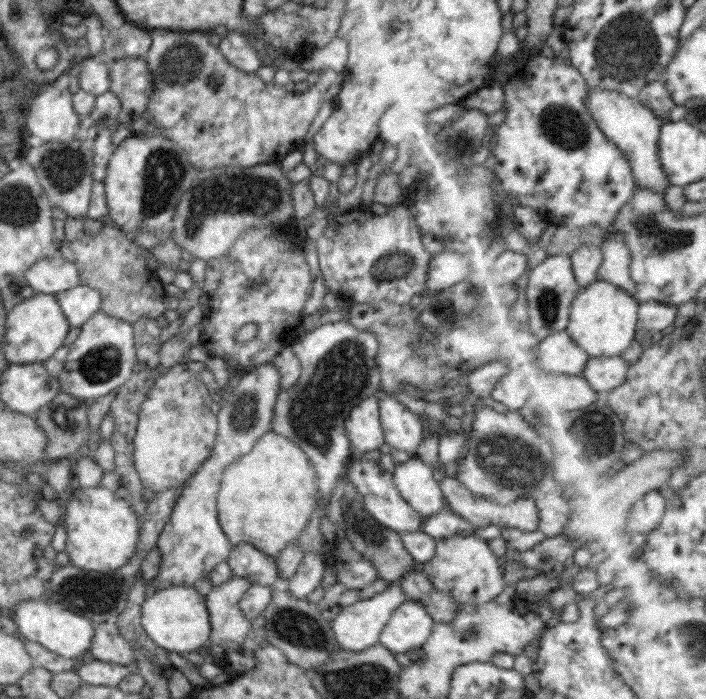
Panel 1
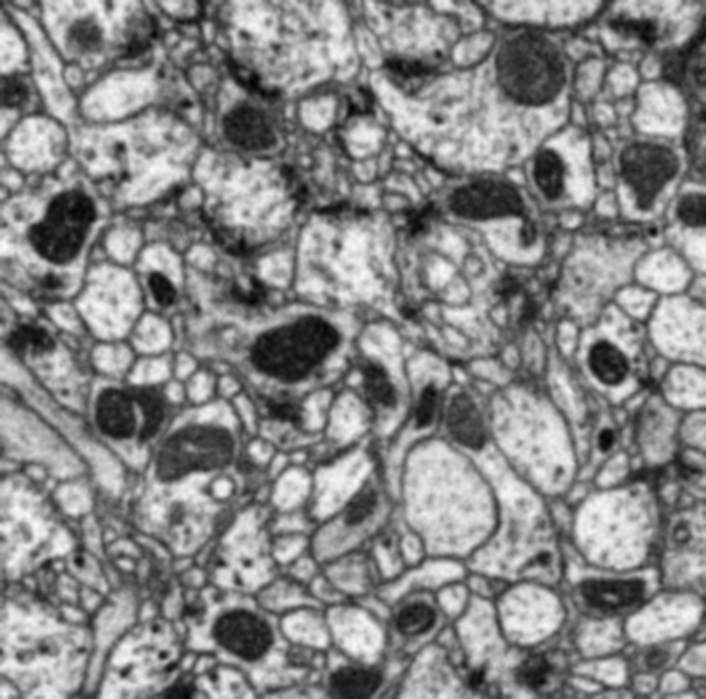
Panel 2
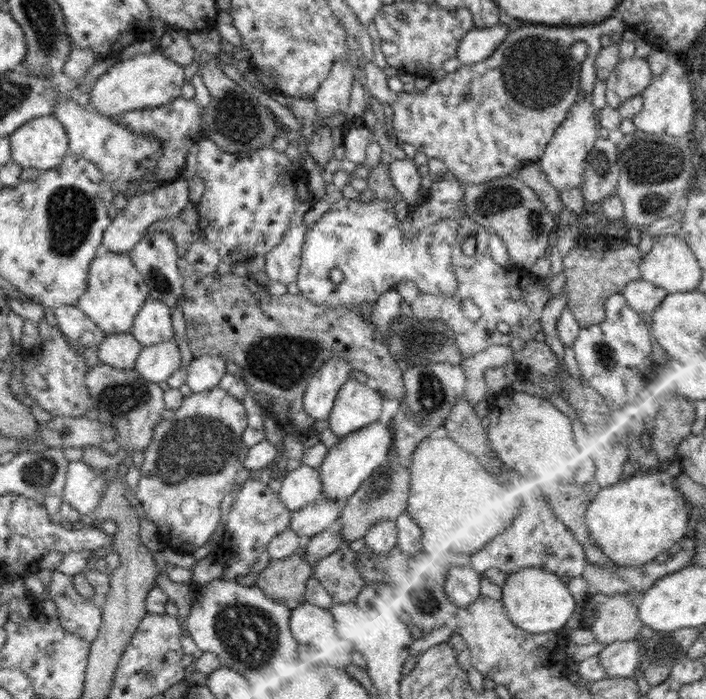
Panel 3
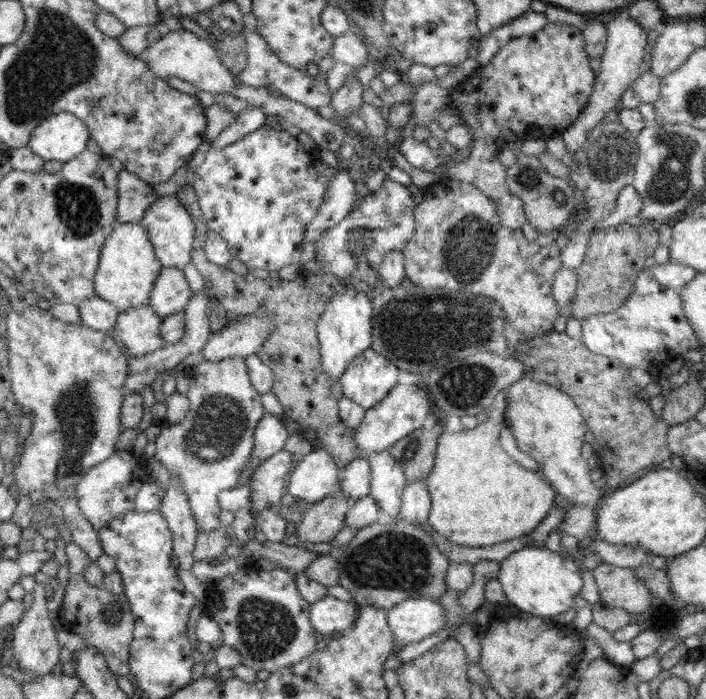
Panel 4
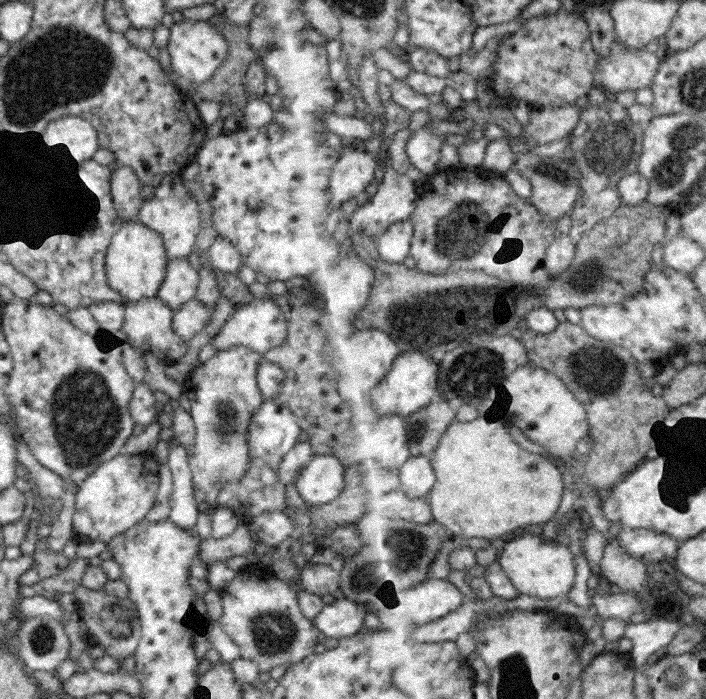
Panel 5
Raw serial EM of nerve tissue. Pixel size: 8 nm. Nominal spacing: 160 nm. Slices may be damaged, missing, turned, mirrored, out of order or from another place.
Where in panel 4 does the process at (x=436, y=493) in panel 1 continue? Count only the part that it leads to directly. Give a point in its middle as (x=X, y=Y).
(x=315, y=475)

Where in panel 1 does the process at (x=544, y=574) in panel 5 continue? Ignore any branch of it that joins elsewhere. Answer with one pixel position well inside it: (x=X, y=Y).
(x=176, y=619)

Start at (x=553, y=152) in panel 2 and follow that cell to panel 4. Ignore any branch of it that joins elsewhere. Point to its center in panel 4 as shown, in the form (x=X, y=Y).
(x=627, y=41)

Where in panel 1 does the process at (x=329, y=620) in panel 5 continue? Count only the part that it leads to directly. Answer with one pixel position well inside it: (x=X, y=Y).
(x=408, y=627)

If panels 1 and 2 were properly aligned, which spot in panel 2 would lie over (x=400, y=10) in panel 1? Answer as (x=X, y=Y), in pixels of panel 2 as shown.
(x=307, y=4)

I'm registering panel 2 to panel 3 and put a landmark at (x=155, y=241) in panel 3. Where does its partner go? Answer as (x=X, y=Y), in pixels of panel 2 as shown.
(x=159, y=238)

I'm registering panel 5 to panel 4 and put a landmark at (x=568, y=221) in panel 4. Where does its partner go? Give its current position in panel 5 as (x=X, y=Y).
(x=567, y=214)

